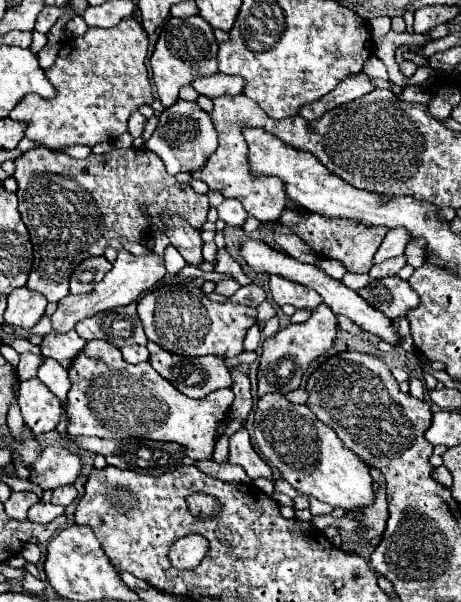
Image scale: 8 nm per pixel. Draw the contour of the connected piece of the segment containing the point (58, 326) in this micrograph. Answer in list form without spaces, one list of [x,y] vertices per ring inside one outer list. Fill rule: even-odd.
[[[120,250],[118,252],[118,258],[116,262],[112,264],[112,270],[104,276],[102,282],[96,284],[96,288],[88,294],[80,294],[80,296],[66,296],[60,300],[58,304],[58,310],[52,314],[52,328],[56,332],[70,332],[78,320],[86,318],[86,316],[92,316],[96,312],[102,312],[102,310],[108,310],[108,308],[118,308],[118,306],[128,306],[130,302],[142,298],[146,292],[150,292],[158,282],[160,278],[166,274],[166,268],[162,264],[162,260],[154,254],[154,252],[148,252],[146,256],[134,256],[126,250]]]

